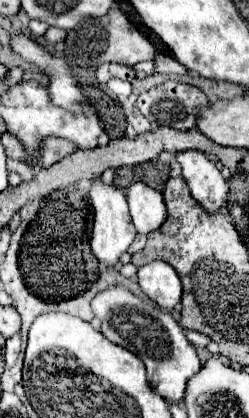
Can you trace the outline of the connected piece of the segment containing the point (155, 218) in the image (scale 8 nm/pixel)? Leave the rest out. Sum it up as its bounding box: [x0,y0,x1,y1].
[126,182,166,234]

